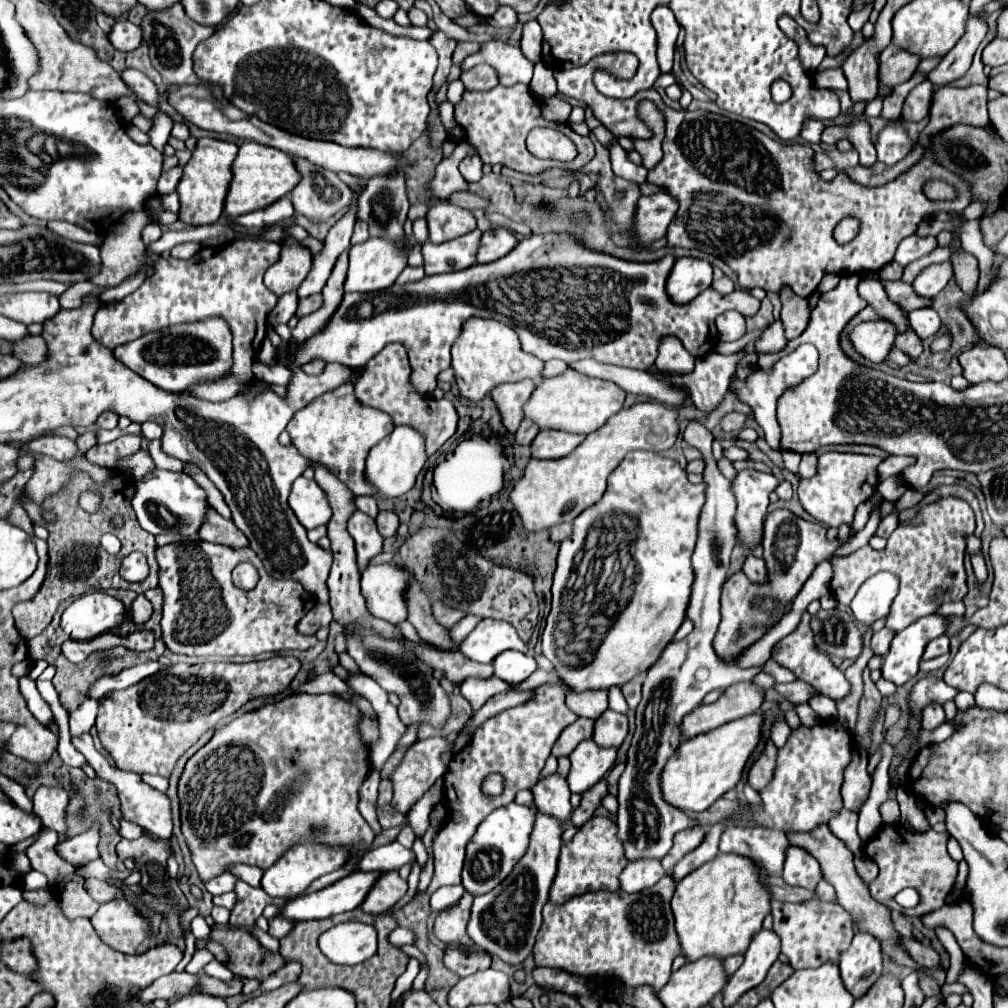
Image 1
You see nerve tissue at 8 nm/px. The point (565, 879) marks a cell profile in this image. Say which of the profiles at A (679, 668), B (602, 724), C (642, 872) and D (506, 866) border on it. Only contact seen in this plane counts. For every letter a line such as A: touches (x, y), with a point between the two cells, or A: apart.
A: touches (621, 840)
B: apart
C: touches (620, 874)
D: apart

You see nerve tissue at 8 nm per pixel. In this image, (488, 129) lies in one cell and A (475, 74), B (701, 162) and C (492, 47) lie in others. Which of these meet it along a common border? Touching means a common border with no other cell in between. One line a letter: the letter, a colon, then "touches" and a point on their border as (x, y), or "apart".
A: touches (482, 90)
B: touches (556, 82)
C: touches (521, 82)

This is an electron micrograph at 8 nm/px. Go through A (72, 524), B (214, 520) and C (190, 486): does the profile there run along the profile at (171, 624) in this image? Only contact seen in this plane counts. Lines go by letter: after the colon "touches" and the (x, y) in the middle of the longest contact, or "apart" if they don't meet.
A: touches (157, 565)
B: touches (222, 545)
C: touches (188, 540)

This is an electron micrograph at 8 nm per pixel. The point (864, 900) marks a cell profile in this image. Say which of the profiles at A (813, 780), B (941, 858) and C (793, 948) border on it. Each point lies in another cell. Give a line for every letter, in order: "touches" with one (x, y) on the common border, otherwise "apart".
A: touches (806, 831)
B: touches (877, 900)
C: touches (848, 912)

